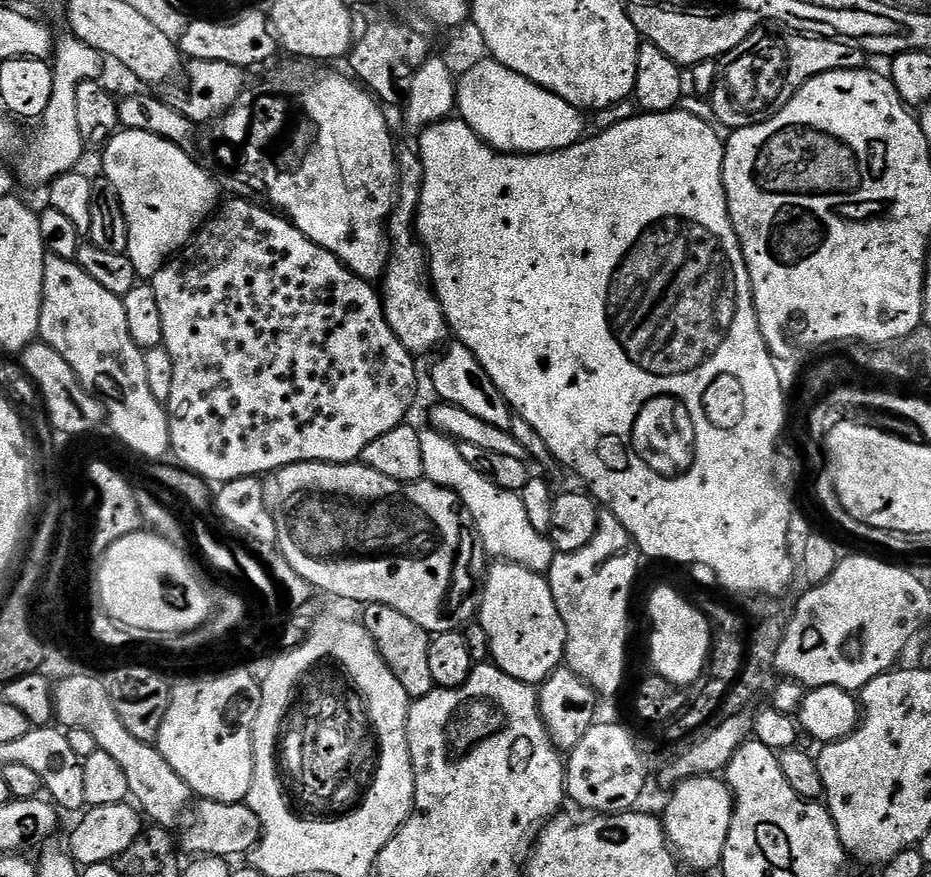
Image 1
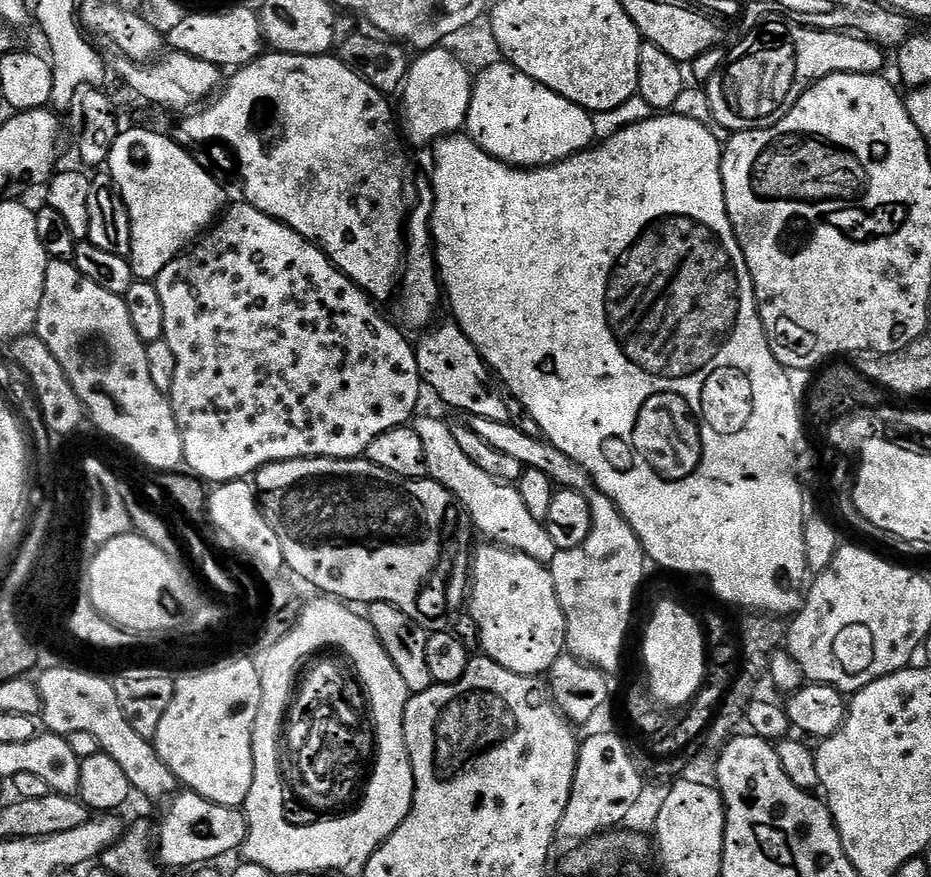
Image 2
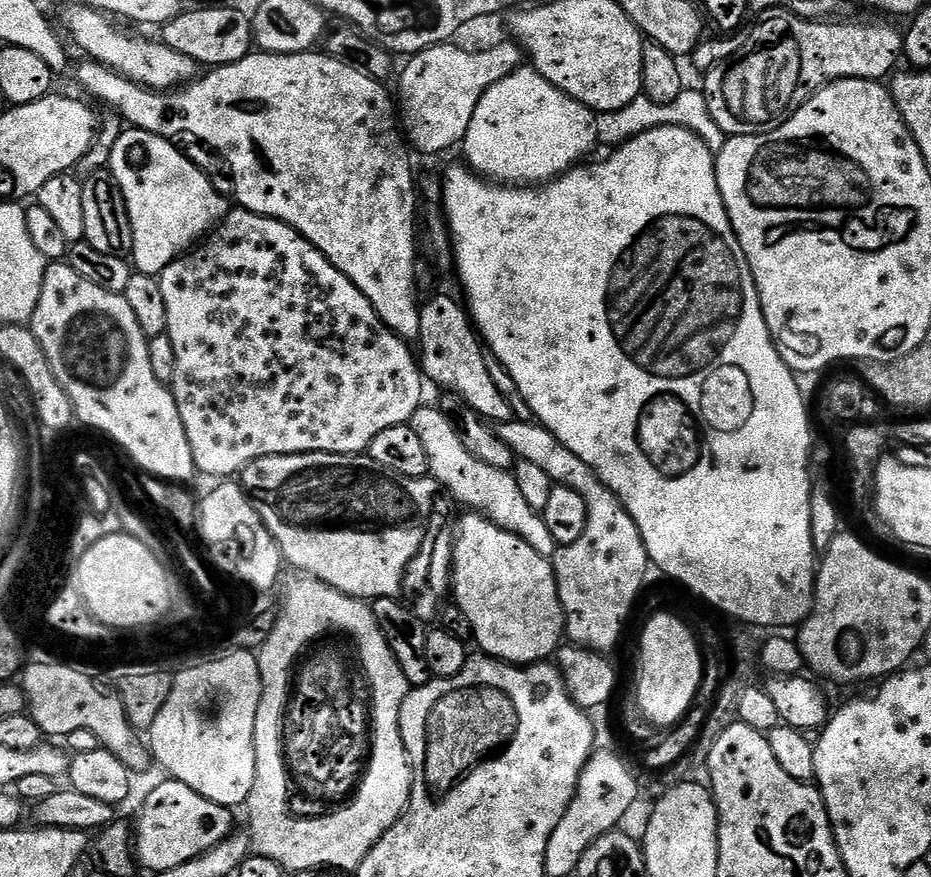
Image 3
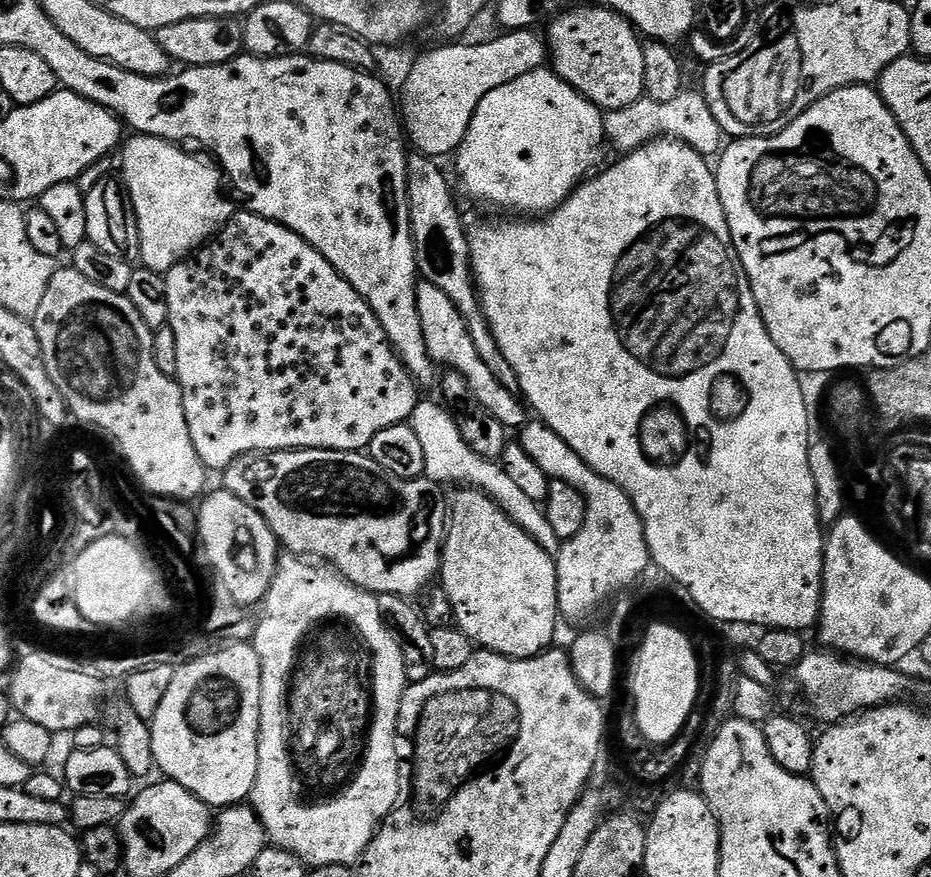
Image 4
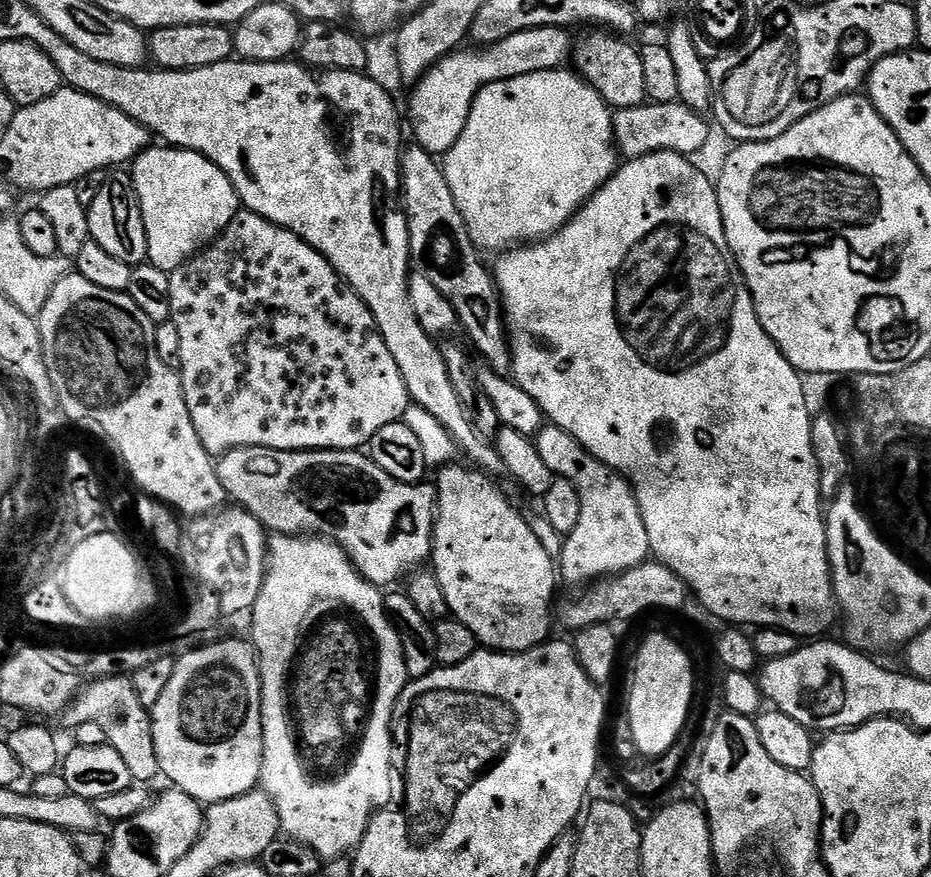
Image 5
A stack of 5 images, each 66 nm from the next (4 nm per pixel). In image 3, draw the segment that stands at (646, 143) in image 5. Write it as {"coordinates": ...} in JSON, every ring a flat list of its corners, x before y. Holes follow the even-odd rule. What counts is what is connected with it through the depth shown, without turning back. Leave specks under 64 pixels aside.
{"coordinates":[[686,88,682,94,678,94,677,98,674,98,670,103,656,103,649,96,641,94,621,110,597,113,596,138,601,145,608,144,612,148,623,144,627,140,632,140,638,134,661,128,664,125,678,126,698,134,713,154,720,152,727,140,725,132,710,116,709,104,705,100,703,91,692,90,692,88]]}

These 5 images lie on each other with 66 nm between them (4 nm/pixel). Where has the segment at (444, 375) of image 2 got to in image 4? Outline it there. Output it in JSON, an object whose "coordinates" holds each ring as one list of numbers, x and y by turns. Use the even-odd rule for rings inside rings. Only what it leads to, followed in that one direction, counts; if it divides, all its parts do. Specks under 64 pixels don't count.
{"coordinates":[[420,280,416,285,416,301,418,302,418,318,422,318,422,338,426,338,426,350,437,366,444,370,451,370,462,374,466,378,466,386,474,394,478,403,486,406,498,422,509,430,519,430,528,423,530,419,529,409,525,401,517,393,506,390,494,373,482,362,478,350,474,347,474,341,470,338,470,330,466,330,466,321,462,314,458,314,458,306,450,302,450,298,443,290,438,290,430,282]]}

